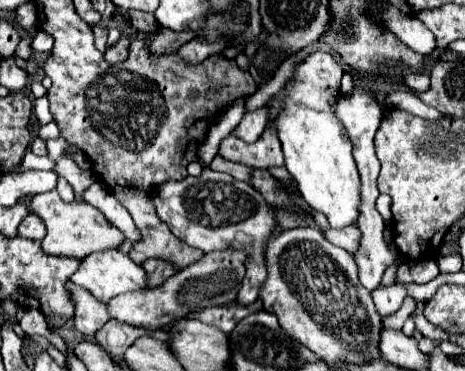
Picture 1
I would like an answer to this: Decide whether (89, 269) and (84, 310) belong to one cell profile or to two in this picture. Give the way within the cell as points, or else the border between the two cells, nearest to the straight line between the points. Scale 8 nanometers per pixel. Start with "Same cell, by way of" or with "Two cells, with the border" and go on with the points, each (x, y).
Two cells, with the border (70, 282), (86, 289), (93, 297), (106, 304)

